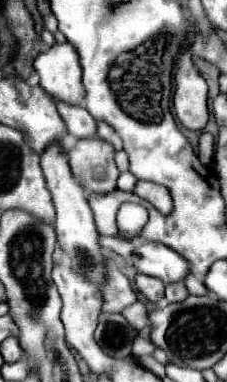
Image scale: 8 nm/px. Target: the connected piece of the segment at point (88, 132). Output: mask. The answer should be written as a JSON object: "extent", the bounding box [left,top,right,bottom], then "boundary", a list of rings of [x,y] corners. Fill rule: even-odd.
{"extent":[57,102,95,138],"boundary":[[[57,102],[57,110],[71,136],[75,136],[75,138],[93,138],[95,136],[95,120],[83,106],[71,106],[65,102]]]}

